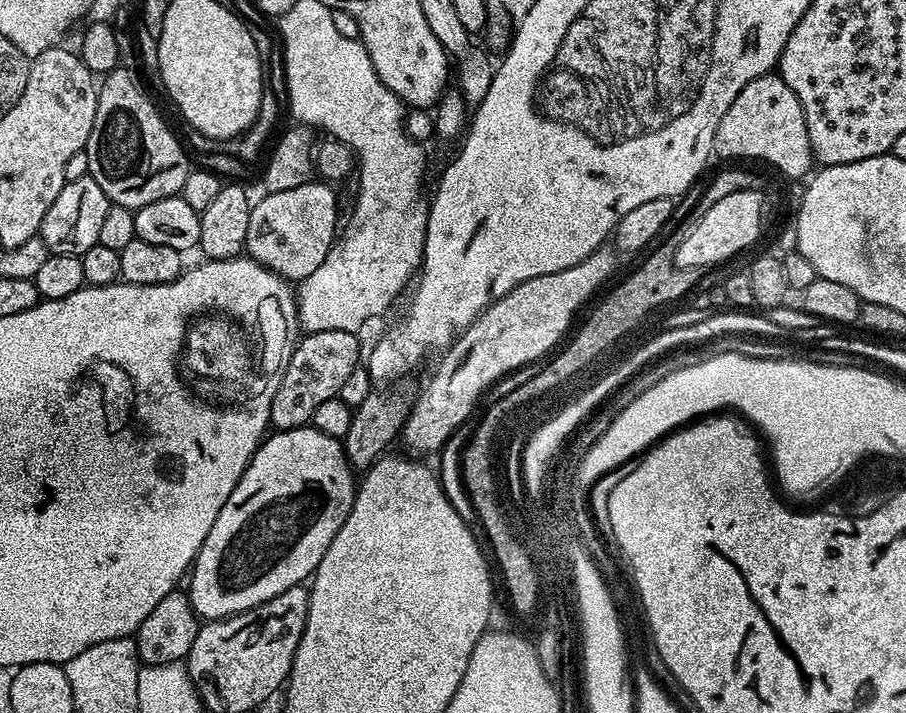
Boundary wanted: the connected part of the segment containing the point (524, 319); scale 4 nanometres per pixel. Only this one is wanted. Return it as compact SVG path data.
M594 250L576 266L554 274L542 274L538 278L530 278L530 282L514 286L514 290L493 300L469 328L457 335L439 357L441 360L436 373L421 390L416 404L414 400L404 421L402 441L412 451L409 453L413 457L424 458L427 452L438 451L455 434L456 427L467 422L480 395L495 380L535 360L543 361L569 335L576 311L591 298L595 288L602 287L611 278L616 268L617 253L604 251Z

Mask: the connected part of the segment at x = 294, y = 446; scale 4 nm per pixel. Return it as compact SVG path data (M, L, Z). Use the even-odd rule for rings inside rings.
M311 426L273 431L257 448L242 474L242 478L238 478L238 486L234 486L234 490L230 490L230 498L226 498L226 506L222 506L214 526L210 526L210 534L206 534L206 542L202 542L196 555L196 561L190 569L186 595L201 621L221 620L227 616L245 612L251 608L256 608L259 604L270 602L270 598L278 598L278 594L282 594L282 590L301 587L315 573L316 567L320 565L326 554L326 550L330 550L330 542L334 542L334 534L338 534L338 530L342 530L342 522L346 522L346 518L354 506L358 480L357 477L352 476L355 476L354 469L349 466L348 459L344 457L344 445L337 437L322 434L317 428Z

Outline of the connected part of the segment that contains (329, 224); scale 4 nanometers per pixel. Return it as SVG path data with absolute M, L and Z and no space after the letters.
M328 182L316 183L261 195L261 200L257 199L252 206L244 243L247 255L289 282L299 282L314 274L314 270L326 262L326 254L338 239L335 230L337 189Z

